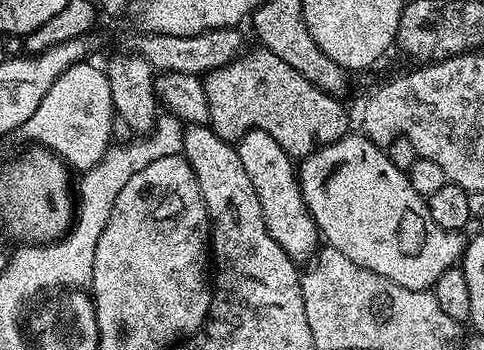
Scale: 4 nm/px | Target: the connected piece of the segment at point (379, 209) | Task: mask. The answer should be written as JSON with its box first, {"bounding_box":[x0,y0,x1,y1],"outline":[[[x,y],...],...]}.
{"bounding_box":[298,135,465,290],"outline":[[[349,135],[314,151],[299,162],[298,180],[300,194],[304,196],[314,223],[320,228],[321,238],[342,251],[346,259],[358,263],[358,267],[366,267],[366,271],[374,271],[374,275],[382,275],[382,279],[390,279],[390,283],[398,283],[398,287],[431,290],[438,275],[461,260],[465,234],[438,227],[438,223],[430,219],[428,202],[410,187],[407,172],[394,167],[387,152],[369,137]]]}

